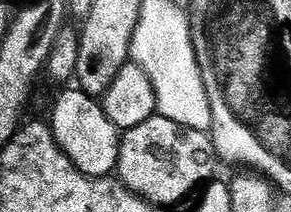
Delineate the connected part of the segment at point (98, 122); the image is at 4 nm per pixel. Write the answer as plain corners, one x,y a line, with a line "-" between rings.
79,88
66,90
54,102
54,115
48,118
54,139
72,164
89,178
104,178
115,173
120,153
120,132
108,120
99,99
90,97

